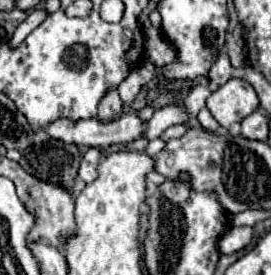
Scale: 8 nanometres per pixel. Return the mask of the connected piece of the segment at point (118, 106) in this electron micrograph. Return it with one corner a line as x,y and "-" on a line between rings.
113,89
113,91
109,91
109,93
101,99
99,117
97,117
97,119
101,119
103,123
113,121
113,119
117,119
117,115
121,115
121,111
123,111
123,103
121,103
121,99
119,99
119,95
117,95
117,89

